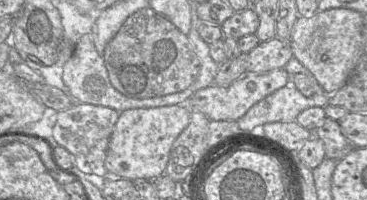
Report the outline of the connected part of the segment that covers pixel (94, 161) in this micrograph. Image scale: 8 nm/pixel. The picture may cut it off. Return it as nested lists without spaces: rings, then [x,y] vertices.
[[[75,103],[70,108],[59,111],[53,126],[53,138],[57,145],[64,147],[74,157],[80,171],[105,176],[105,158],[110,137],[120,112],[110,107],[89,103]]]

